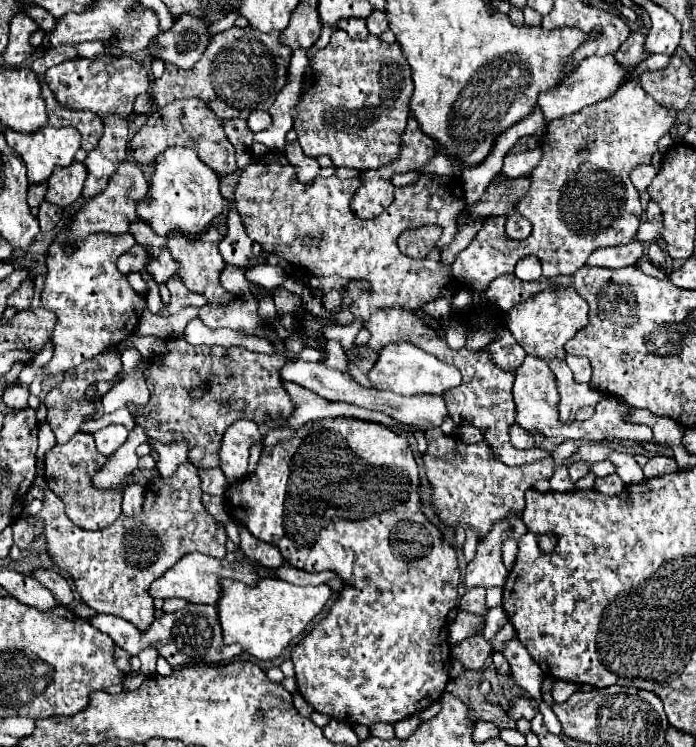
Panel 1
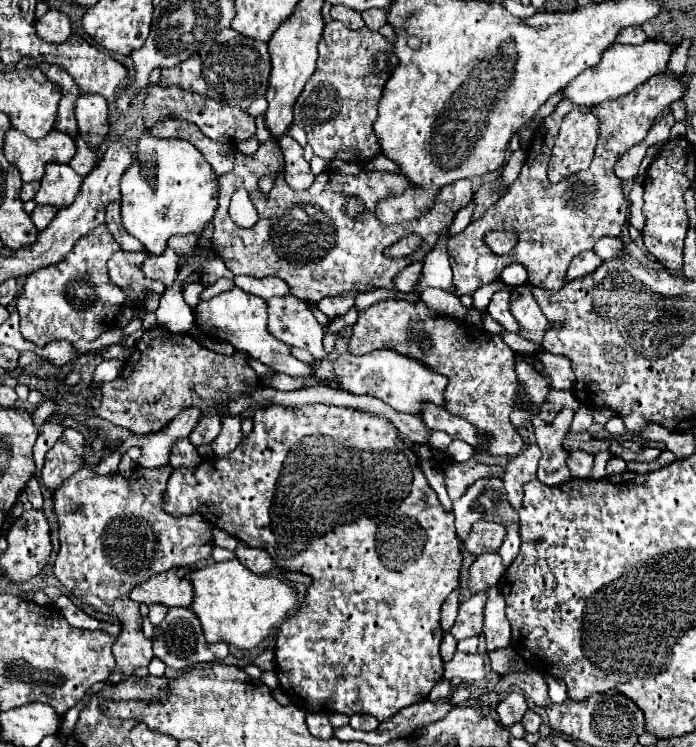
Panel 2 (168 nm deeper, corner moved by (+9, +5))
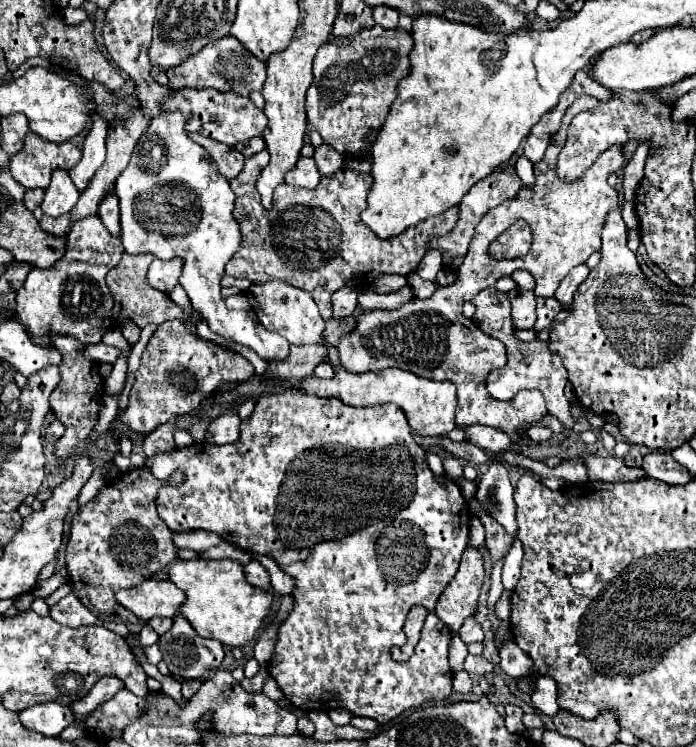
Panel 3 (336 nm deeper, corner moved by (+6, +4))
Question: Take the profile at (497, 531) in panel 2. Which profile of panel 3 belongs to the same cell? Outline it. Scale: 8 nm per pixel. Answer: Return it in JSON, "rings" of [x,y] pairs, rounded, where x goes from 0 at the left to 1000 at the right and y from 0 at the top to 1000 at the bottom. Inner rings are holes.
{"rings":[[[678,692],[675,697],[675,730],[684,730],[684,732],[695,730],[695,705],[684,692]]]}

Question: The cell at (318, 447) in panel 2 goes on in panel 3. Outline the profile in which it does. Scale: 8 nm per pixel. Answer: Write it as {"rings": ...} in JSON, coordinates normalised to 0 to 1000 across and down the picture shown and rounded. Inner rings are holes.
{"rings":[[[414,521],[405,526],[376,526],[368,537],[365,553],[348,564],[345,569],[345,588],[333,596],[302,596],[302,593],[279,593],[264,601],[253,601],[244,606],[227,606],[221,612],[210,614],[210,625],[216,633],[239,644],[241,636],[247,636],[253,628],[259,628],[267,636],[267,644],[256,655],[241,655],[241,649],[230,652],[224,665],[227,689],[239,697],[244,711],[250,714],[273,714],[273,711],[305,711],[313,714],[328,727],[359,738],[371,743],[382,743],[394,748],[402,762],[417,770],[425,778],[425,786],[420,791],[422,813],[417,823],[402,834],[399,839],[399,855],[394,874],[382,890],[385,901],[397,909],[402,922],[408,925],[411,936],[428,949],[437,952],[477,952],[477,949],[497,949],[506,957],[514,960],[532,960],[540,968],[552,971],[560,963],[572,960],[578,952],[606,944],[609,938],[635,938],[649,928],[649,896],[644,890],[644,861],[649,855],[649,845],[635,837],[635,831],[626,826],[626,805],[641,788],[641,783],[649,778],[649,772],[658,764],[658,754],[664,746],[664,738],[672,732],[672,711],[675,711],[675,687],[672,673],[664,665],[661,652],[652,644],[641,644],[638,649],[626,644],[624,633],[618,631],[612,620],[609,601],[595,590],[592,577],[586,574],[586,564],[580,558],[580,550],[572,542],[534,542],[534,545],[506,545],[494,542],[483,531],[448,531],[440,529],[431,521]],[[595,810],[603,810],[615,818],[603,858],[598,863],[598,871],[589,885],[569,888],[560,880],[560,869],[566,863],[580,863],[583,850],[578,845],[583,823]]]}

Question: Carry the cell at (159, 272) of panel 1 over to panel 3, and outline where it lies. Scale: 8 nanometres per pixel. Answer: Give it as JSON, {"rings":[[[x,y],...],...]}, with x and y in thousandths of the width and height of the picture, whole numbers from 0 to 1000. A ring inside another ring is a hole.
{"rings":[[[221,347],[216,360],[213,360],[213,379],[236,392],[244,392],[259,373],[264,349],[261,347],[244,347],[244,349],[233,349],[233,347]]]}

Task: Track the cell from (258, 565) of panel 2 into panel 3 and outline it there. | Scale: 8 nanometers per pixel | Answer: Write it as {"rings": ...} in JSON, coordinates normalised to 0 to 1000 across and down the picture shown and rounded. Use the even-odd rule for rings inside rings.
{"rings":[[[359,751],[351,759],[351,770],[353,770],[353,778],[362,786],[376,788],[376,791],[388,791],[388,770],[385,770],[385,764],[371,751]]]}

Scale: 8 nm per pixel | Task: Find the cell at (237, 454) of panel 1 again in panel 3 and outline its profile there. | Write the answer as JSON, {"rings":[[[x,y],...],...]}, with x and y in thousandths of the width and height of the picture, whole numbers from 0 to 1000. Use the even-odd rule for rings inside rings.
{"rings":[[[325,550],[310,561],[305,561],[305,566],[299,569],[299,580],[296,580],[299,593],[328,596],[342,590],[342,585],[345,585],[345,558],[339,550]]]}

